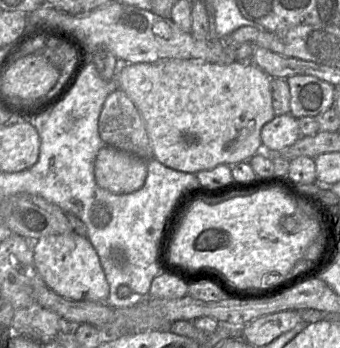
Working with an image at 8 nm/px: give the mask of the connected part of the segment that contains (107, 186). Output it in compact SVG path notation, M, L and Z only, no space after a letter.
M104 145L94 162L97 185L114 194L129 194L141 189L146 181L148 160Z

